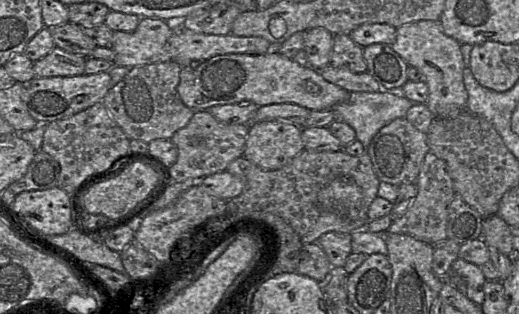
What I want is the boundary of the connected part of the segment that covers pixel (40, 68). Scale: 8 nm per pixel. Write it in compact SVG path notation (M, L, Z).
M55 46L48 55L34 62L35 77L83 75L87 59Z

